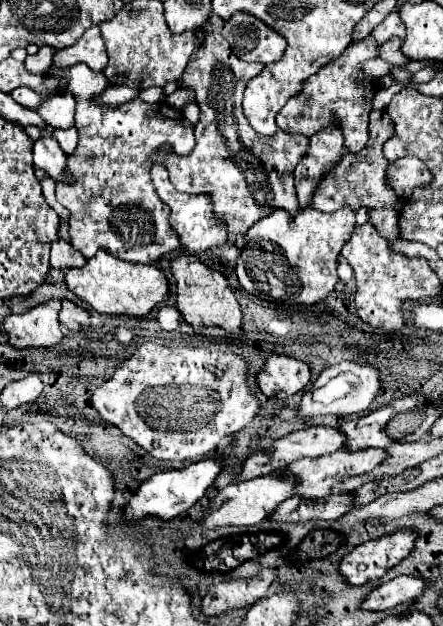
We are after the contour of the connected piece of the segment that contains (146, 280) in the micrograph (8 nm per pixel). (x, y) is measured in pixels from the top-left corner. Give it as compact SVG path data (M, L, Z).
M97 251L97 255L89 259L81 269L65 271L65 281L71 293L89 303L97 313L105 315L145 317L153 311L153 307L169 299L169 281L161 269L157 269L155 265L123 261L109 255L107 251Z

